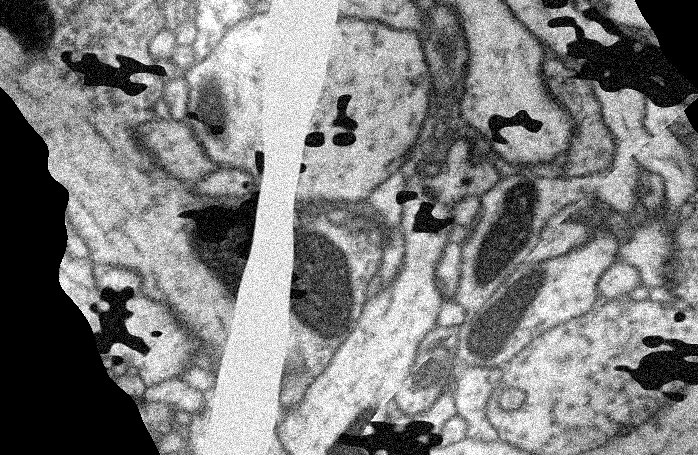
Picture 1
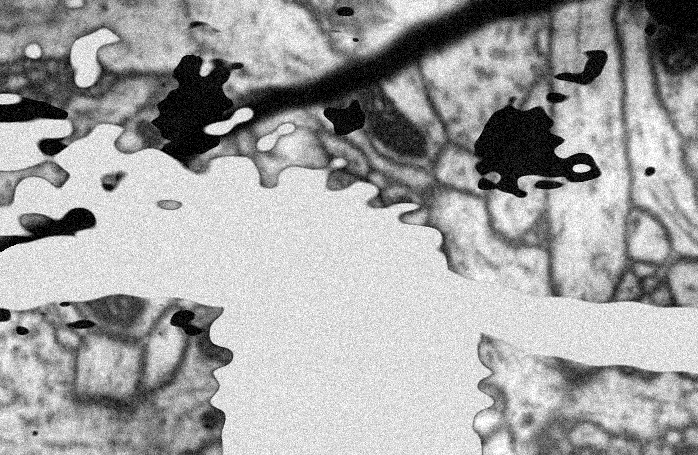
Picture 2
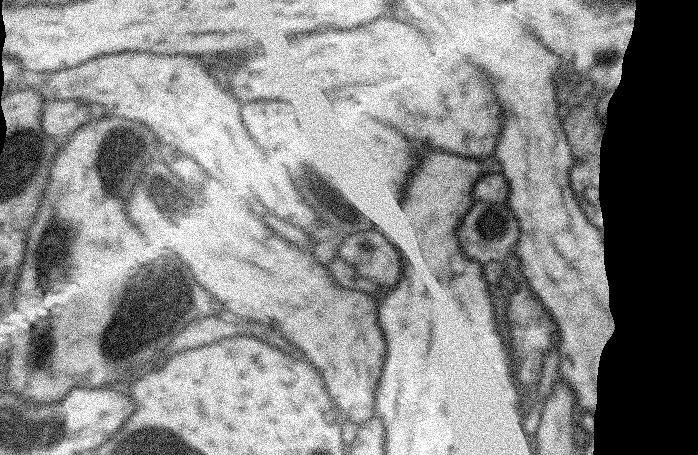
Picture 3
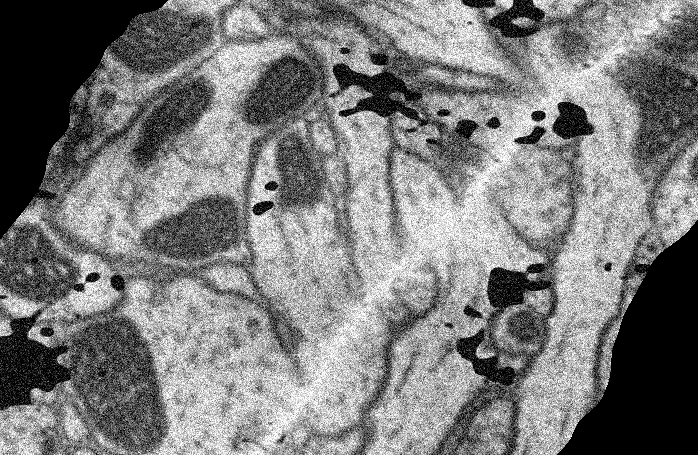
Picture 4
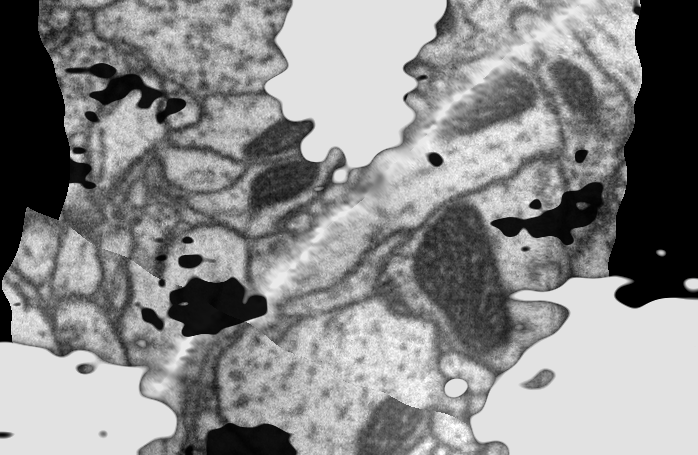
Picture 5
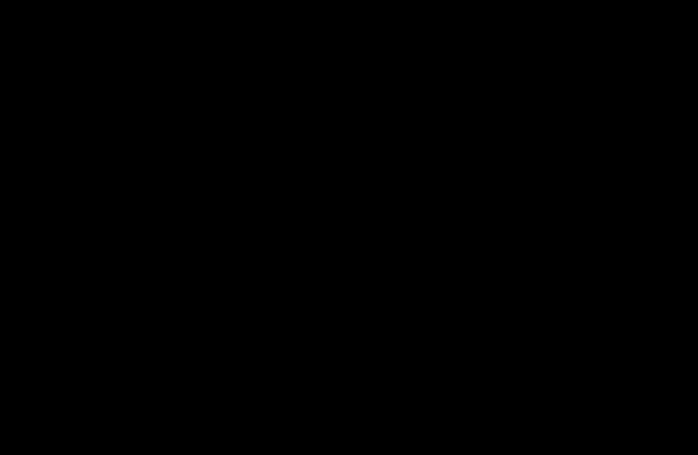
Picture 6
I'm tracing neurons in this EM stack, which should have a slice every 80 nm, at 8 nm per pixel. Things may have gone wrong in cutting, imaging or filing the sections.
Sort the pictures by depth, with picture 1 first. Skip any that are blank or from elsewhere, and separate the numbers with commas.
1, 5, 2, 3, 4

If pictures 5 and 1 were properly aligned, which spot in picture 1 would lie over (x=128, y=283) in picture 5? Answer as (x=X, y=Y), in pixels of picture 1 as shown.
(x=561, y=88)

